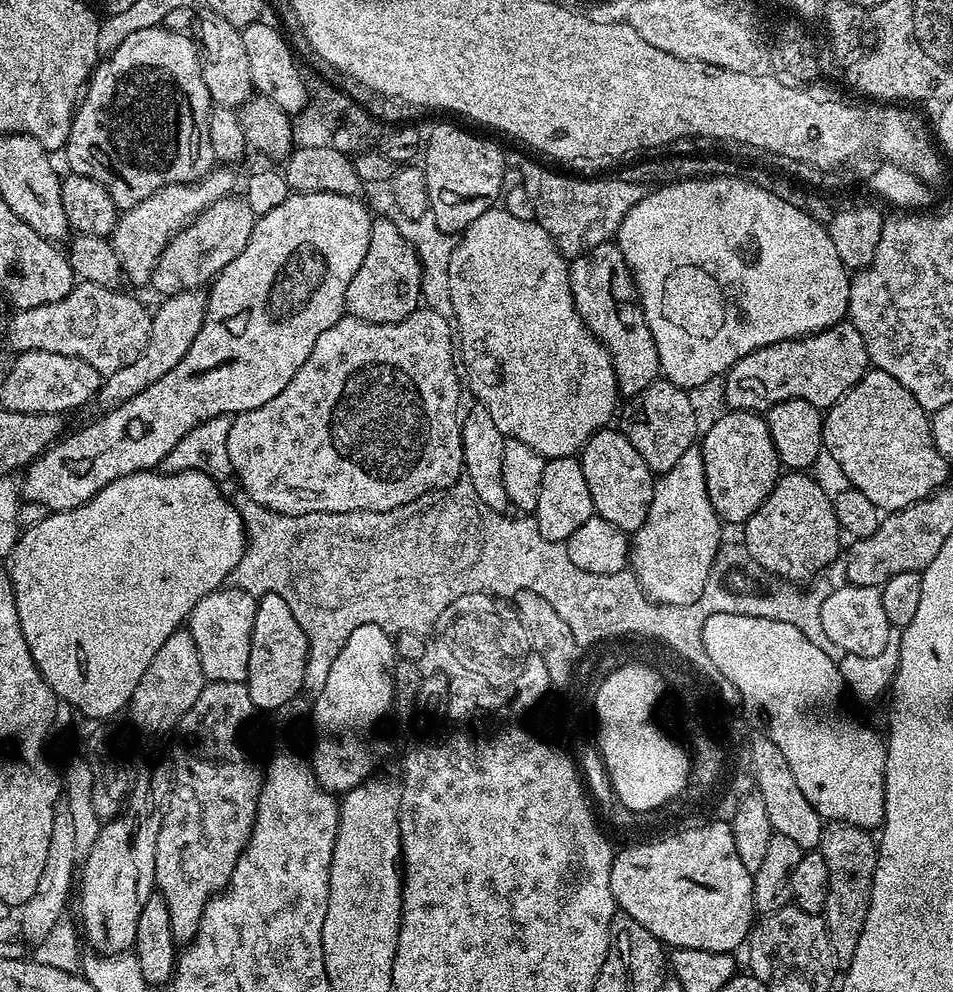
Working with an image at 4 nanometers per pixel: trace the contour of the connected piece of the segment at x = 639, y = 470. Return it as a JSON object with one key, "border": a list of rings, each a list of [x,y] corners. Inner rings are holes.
{"border":[[[609,426],[595,432],[584,444],[578,459],[582,474],[586,474],[586,486],[590,486],[590,498],[595,515],[614,522],[618,530],[634,534],[646,522],[654,491],[654,473],[642,462],[642,454],[630,446],[623,431]]]}

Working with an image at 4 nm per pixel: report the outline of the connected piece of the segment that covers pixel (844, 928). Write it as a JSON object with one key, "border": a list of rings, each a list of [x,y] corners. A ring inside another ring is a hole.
{"border":[[[839,822],[825,827],[824,837],[820,840],[818,851],[826,858],[826,874],[830,874],[822,917],[835,959],[844,966],[852,960],[854,950],[858,946],[858,938],[862,938],[866,914],[870,910],[877,847],[877,841],[871,831]]]}

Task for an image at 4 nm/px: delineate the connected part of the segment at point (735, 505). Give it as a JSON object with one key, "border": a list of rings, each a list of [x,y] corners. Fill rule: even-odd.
{"border":[[[728,410],[725,413],[725,416],[718,417],[709,426],[705,436],[703,433],[699,449],[704,455],[706,488],[710,494],[710,502],[714,506],[714,510],[720,515],[721,521],[728,523],[729,520],[730,523],[740,526],[752,517],[754,510],[758,510],[758,506],[762,506],[762,502],[766,502],[770,490],[782,475],[782,465],[776,453],[774,438],[770,436],[768,421],[761,413],[735,410]]]}

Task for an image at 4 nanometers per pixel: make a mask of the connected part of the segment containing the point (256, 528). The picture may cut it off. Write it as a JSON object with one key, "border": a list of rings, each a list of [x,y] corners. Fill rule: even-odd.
{"border":[[[466,478],[457,480],[451,488],[437,488],[435,492],[422,494],[420,499],[414,502],[404,504],[400,508],[391,508],[385,512],[311,512],[301,516],[287,516],[281,512],[271,512],[266,506],[262,506],[254,500],[247,498],[241,500],[238,507],[240,517],[244,522],[246,543],[242,558],[230,577],[231,583],[257,598],[265,596],[267,592],[273,592],[286,598],[290,610],[294,610],[294,618],[298,618],[298,626],[302,626],[304,632],[308,628],[318,628],[320,624],[332,624],[332,606],[338,606],[344,600],[352,602],[362,594],[368,596],[368,590],[376,590],[376,594],[378,594],[378,590],[386,590],[386,588],[396,588],[400,592],[400,606],[402,606],[400,616],[412,618],[412,620],[438,622],[442,610],[450,607],[460,592],[468,592],[468,548],[480,548],[480,544],[488,544],[482,540],[482,538],[488,538],[488,534],[494,534],[494,538],[499,537],[502,532],[502,517],[505,515],[503,512],[496,512],[490,506],[486,506],[486,502],[482,502],[482,498],[478,498],[478,494],[474,494],[474,486],[470,486],[470,482]]]}

